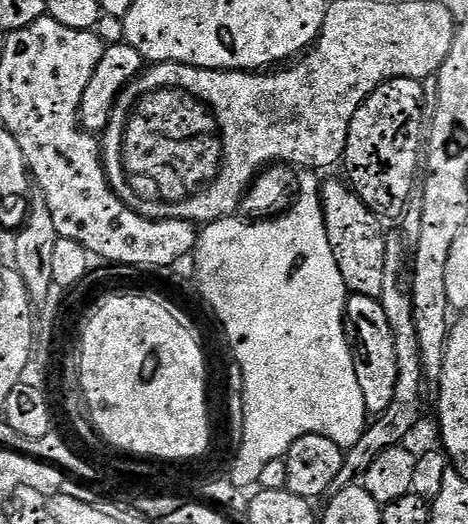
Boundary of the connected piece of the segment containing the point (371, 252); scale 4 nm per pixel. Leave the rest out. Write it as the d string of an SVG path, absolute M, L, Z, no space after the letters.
M332 178L320 188L320 202L324 205L324 223L334 260L338 260L338 272L352 294L371 298L382 296L386 284L386 252L388 243L384 226L379 222L377 211L368 207L347 181Z

